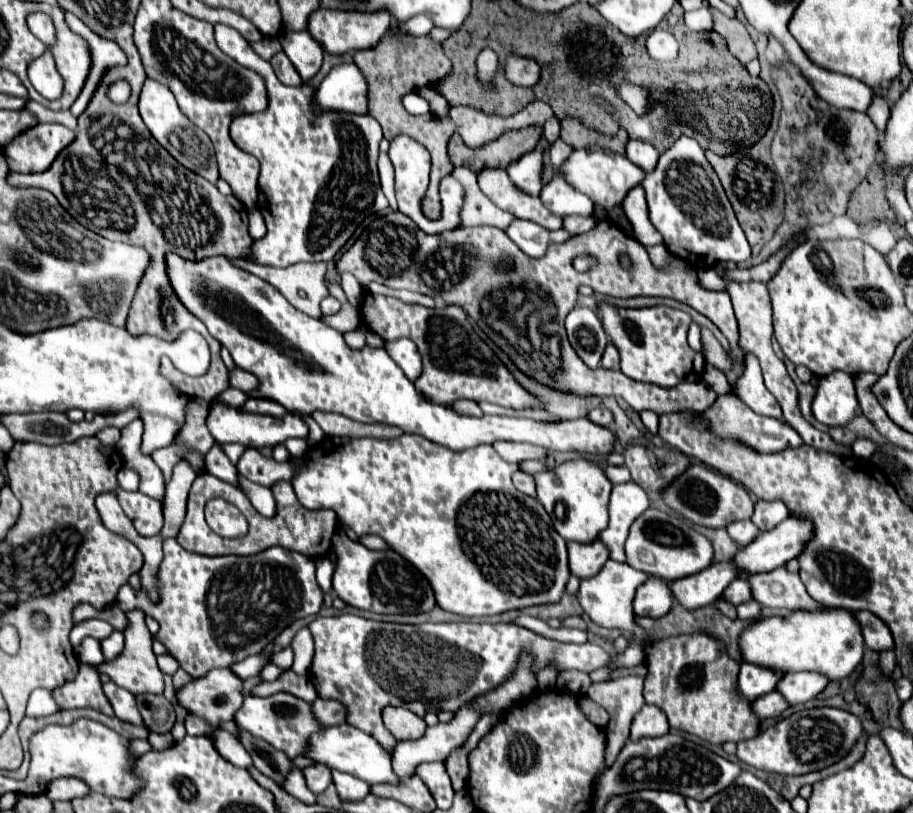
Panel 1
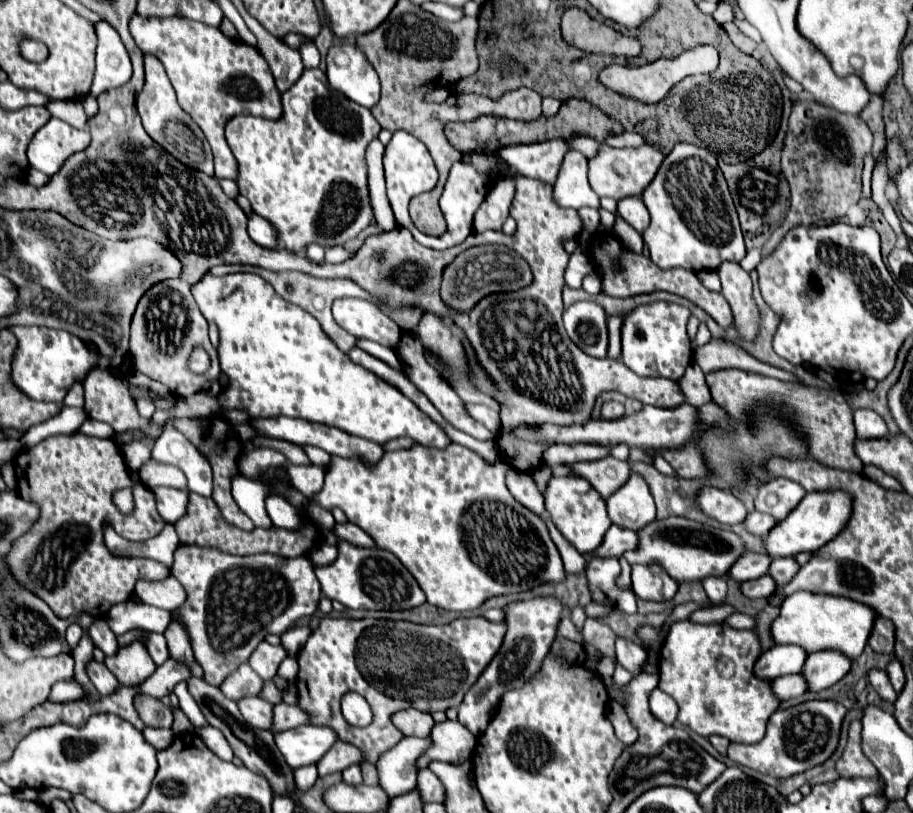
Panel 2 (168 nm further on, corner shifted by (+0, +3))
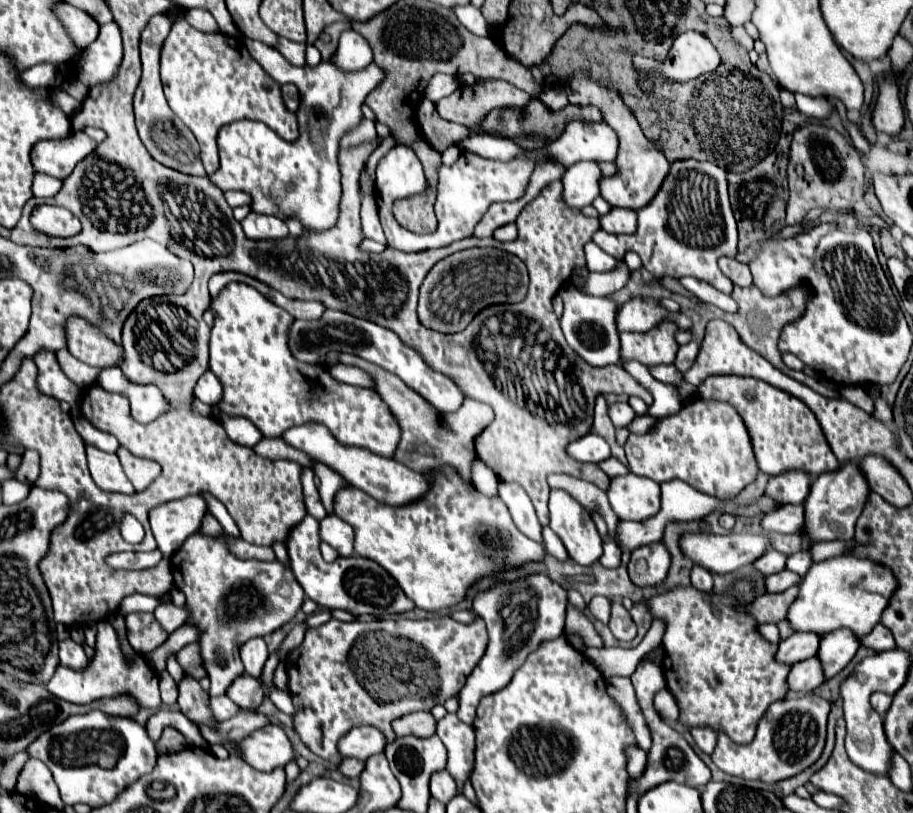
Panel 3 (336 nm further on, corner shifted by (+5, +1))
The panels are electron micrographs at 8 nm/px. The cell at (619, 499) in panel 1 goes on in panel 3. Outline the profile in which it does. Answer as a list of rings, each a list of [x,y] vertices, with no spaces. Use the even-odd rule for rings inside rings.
[[[628,472],[626,476],[612,478],[608,488],[608,500],[620,520],[652,518],[660,510],[660,486],[650,478],[640,478]]]

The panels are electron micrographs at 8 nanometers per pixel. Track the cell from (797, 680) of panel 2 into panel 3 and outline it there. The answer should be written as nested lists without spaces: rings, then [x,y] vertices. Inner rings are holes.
[[[816,656],[794,664],[786,678],[788,690],[794,690],[794,692],[810,692],[818,688],[822,682],[824,682],[824,674],[822,674],[820,660]]]

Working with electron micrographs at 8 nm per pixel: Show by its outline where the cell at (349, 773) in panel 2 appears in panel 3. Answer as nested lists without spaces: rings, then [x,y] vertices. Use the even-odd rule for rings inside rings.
[[[346,758],[346,760],[342,760],[340,766],[338,766],[338,772],[340,772],[342,776],[346,776],[346,778],[356,778],[356,776],[360,776],[362,770],[364,770],[364,762],[358,762],[358,760],[354,760],[354,758]]]

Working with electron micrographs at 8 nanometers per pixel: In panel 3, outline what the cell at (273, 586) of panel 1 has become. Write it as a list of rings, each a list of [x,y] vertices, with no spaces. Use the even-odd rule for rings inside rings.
[[[204,534],[190,536],[170,558],[170,570],[174,576],[174,586],[184,592],[186,596],[186,610],[188,626],[196,626],[200,632],[198,644],[200,644],[200,656],[204,662],[204,668],[210,678],[210,696],[220,696],[226,692],[226,688],[244,674],[244,666],[238,654],[238,648],[256,636],[272,634],[274,630],[288,624],[296,612],[302,608],[306,594],[302,586],[296,582],[292,568],[284,566],[282,562],[260,562],[260,560],[240,560],[232,556],[222,540],[206,538]]]

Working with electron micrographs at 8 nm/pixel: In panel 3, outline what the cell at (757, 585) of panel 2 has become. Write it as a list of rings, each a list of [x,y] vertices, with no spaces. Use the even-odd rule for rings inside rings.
[[[782,570],[780,574],[772,574],[764,580],[764,586],[766,586],[766,592],[784,592],[788,590],[790,586],[798,584],[800,582],[800,576],[794,574],[794,572],[788,572],[788,570]]]

